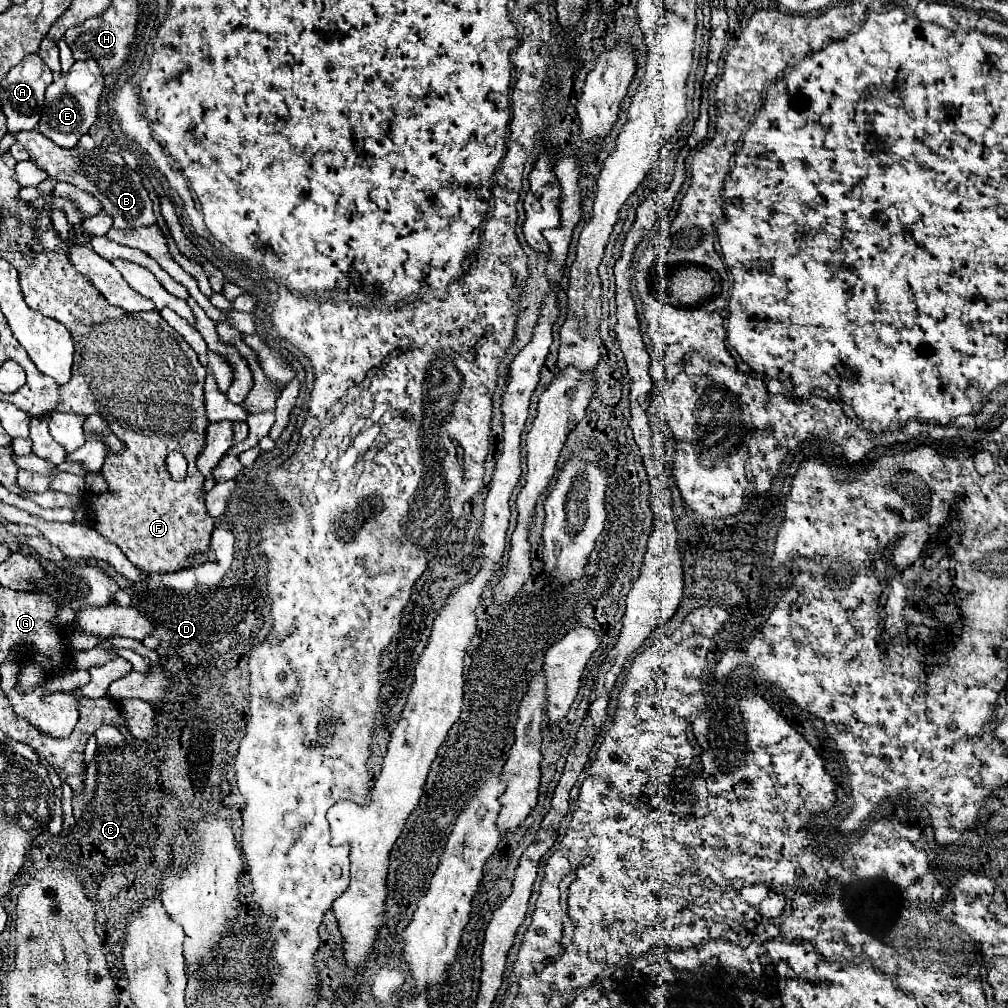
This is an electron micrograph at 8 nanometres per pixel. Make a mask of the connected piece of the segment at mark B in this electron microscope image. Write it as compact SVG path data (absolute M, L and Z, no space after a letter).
M37 130L17 132L15 136L17 136L17 142L29 150L31 162L35 162L41 170L45 170L49 174L49 178L53 178L57 182L69 182L75 188L81 188L87 194L95 196L101 202L103 212L113 218L113 228L135 230L135 228L155 224L151 200L149 200L147 190L141 184L141 176L137 172L133 172L131 168L127 168L119 154L109 154L103 148L95 148L95 150L87 152L81 146L65 150L65 148L53 144L47 136L43 136Z

